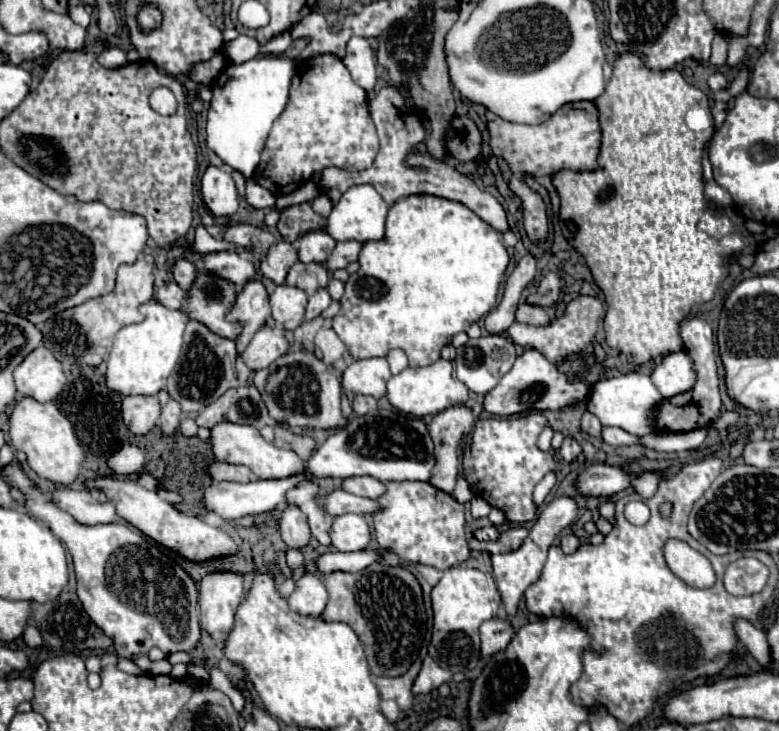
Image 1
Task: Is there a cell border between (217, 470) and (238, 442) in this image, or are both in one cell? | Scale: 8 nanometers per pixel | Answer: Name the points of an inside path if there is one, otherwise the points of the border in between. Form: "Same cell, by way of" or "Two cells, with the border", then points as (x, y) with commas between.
Two cells, with the border (215, 459), (229, 464), (247, 466), (247, 468), (250, 468), (258, 476), (258, 479)

